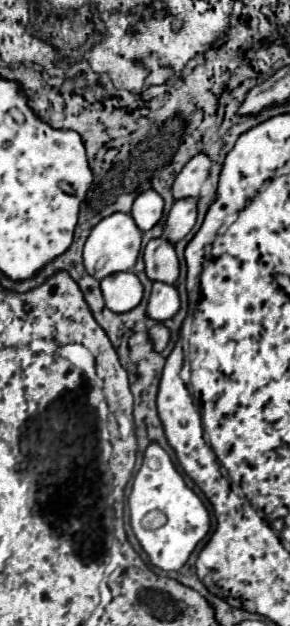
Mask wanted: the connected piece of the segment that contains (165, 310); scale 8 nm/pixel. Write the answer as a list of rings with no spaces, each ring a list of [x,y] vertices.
[[[161,281],[153,283],[149,305],[147,305],[147,315],[159,323],[171,319],[179,311],[179,293],[175,285],[167,285]]]

